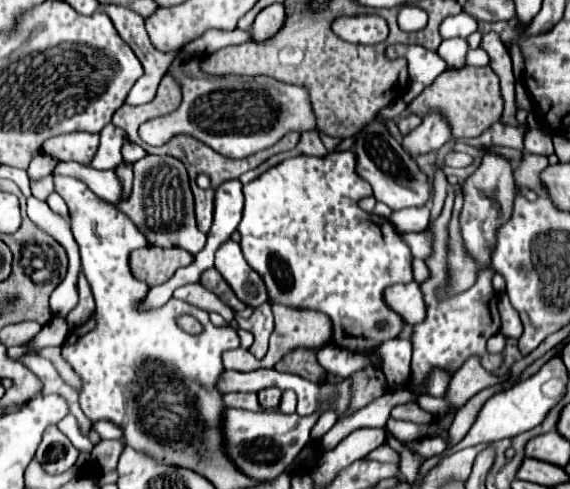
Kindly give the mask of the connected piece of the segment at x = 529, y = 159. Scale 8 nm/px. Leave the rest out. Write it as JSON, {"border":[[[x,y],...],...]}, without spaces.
{"border":[[[525,154],[521,160],[521,166],[515,170],[515,184],[517,188],[527,186],[527,188],[535,188],[537,192],[541,190],[541,182],[539,182],[539,174],[547,168],[547,158],[545,156],[537,156],[537,154]]]}

